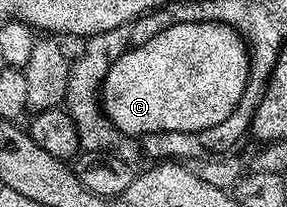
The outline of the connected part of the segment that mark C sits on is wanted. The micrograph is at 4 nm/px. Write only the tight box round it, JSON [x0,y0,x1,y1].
[101,21,249,137]

